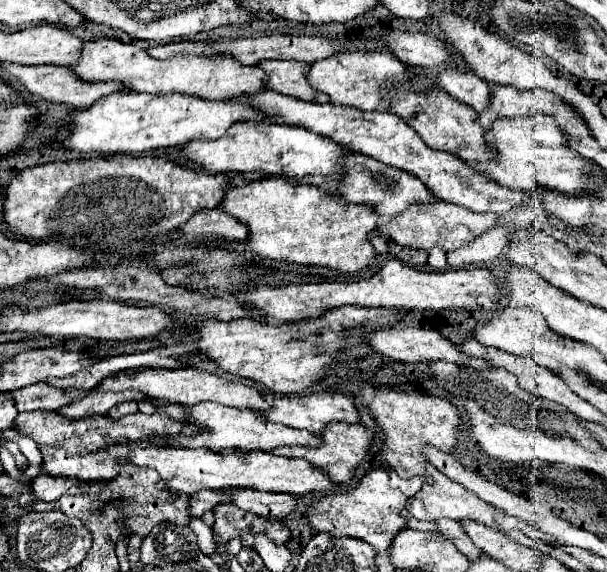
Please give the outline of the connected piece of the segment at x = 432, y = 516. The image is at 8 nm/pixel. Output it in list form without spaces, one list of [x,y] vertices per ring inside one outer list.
[[[430,465],[430,469],[426,469],[430,473],[430,477],[434,477],[434,485],[426,483],[422,485],[422,489],[408,499],[408,505],[406,509],[416,517],[416,519],[424,519],[424,521],[436,521],[436,519],[454,519],[454,521],[462,521],[462,519],[474,519],[474,521],[480,521],[484,525],[490,525],[490,527],[498,527],[498,529],[504,529],[504,531],[510,531],[510,529],[518,529],[522,533],[526,533],[528,537],[534,537],[534,539],[544,539],[544,535],[540,531],[536,531],[532,525],[528,525],[526,521],[520,521],[516,517],[508,517],[504,515],[500,509],[480,501],[476,495],[468,493],[466,489],[462,489],[462,485],[450,481],[448,477],[444,477],[434,465]]]

